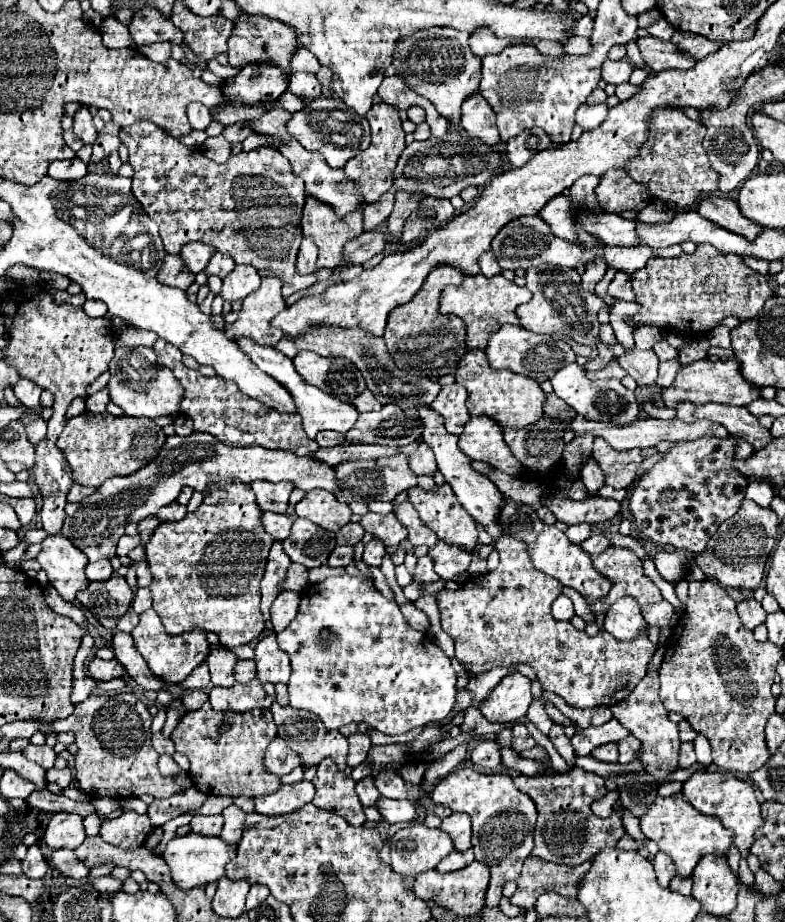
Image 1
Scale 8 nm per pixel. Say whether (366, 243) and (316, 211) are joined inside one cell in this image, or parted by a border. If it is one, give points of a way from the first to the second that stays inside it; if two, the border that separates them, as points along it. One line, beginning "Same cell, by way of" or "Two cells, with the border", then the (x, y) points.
Two cells, with the border (344, 265), (343, 246), (348, 241), (351, 241), (354, 237), (361, 235), (363, 231)

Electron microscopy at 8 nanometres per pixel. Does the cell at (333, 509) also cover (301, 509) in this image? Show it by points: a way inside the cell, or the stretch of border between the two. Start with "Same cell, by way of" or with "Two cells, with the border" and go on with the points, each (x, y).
Same cell, by way of (317, 507)

